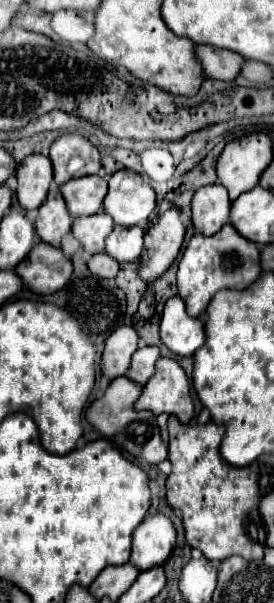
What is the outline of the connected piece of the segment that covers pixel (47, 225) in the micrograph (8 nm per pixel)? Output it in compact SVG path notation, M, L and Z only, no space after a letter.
M52 188L48 192L46 202L38 208L38 216L34 220L36 234L48 242L54 248L60 248L60 240L64 234L70 232L72 226L72 216L66 210L64 198L58 188Z

